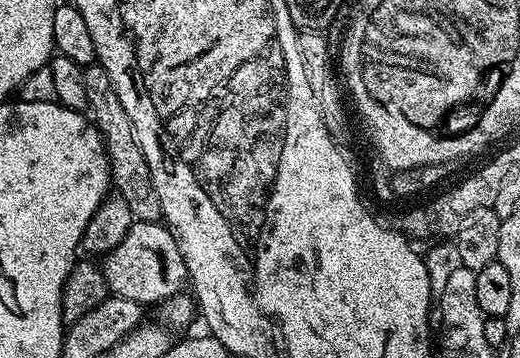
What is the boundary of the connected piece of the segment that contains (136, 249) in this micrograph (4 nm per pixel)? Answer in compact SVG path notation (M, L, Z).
M136 220L132 224L132 228L128 228L128 234L124 236L124 240L120 240L120 244L116 244L116 248L112 248L112 252L101 259L100 265L102 275L106 277L107 291L111 295L136 300L143 304L149 304L149 302L161 304L166 299L183 293L185 286L182 285L187 285L188 282L182 249L176 244L174 233L172 233L169 226L158 220Z

